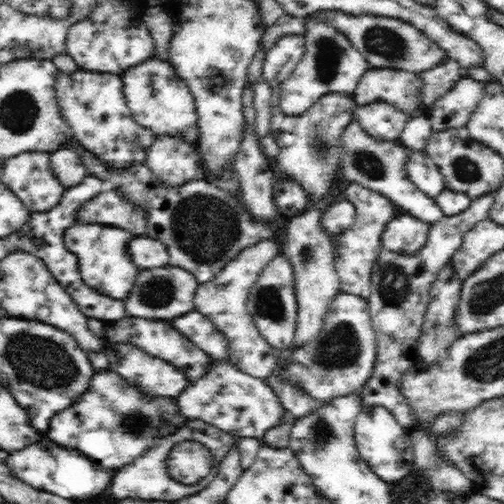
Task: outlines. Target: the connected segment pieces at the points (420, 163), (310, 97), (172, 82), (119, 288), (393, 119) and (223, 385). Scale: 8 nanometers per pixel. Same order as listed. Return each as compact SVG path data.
M406 148L406 152L408 158L405 167L409 179L429 197L438 196L445 188L445 182L436 163L430 158L426 150L411 152L409 148Z
M316 17L304 18L307 26L303 34L306 51L303 59L292 75L283 80L280 87L280 104L282 112L292 116L301 115L315 102L328 93L351 95L360 79L371 69L363 54L350 42L350 39Z
M157 59L144 61L126 70L120 78L125 103L138 124L150 128L155 137L168 133L182 135L188 141L194 141L198 147L200 133L194 97L170 63Z
M90 221L75 222L66 229L64 244L68 251L76 255L82 280L92 290L124 301L127 293L132 290L138 273L129 253L129 244L133 237L130 231L115 225L101 225Z
M381 101L356 106L355 119L373 139L398 142L409 117Z
M212 359L208 372L179 394L179 406L188 417L216 426L234 437L257 440L262 440L265 433L280 423L286 414L278 395L266 379L246 376L228 359Z

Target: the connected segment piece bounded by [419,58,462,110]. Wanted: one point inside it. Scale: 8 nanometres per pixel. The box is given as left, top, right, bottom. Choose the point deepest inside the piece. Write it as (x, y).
(438, 80)

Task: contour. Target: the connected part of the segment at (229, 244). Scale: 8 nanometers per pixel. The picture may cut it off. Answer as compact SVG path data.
M84 147L79 148L79 155L88 175L107 180L112 190L149 214L143 235L164 244L170 257L168 264L191 272L199 284L212 280L243 248L261 240L272 240L281 233L281 224L254 217L240 196L232 195L204 178L168 185L143 162L124 170L109 170Z

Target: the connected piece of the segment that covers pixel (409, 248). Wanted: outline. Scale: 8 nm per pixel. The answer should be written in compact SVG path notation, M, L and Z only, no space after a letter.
M395 214L385 225L380 243L383 248L414 253L425 244L430 223L418 220L411 214Z

